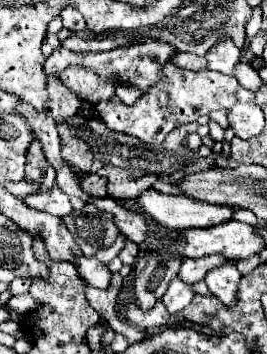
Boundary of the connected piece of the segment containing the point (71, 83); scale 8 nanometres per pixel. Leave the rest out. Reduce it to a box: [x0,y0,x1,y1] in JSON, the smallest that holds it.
[60,68,114,104]

